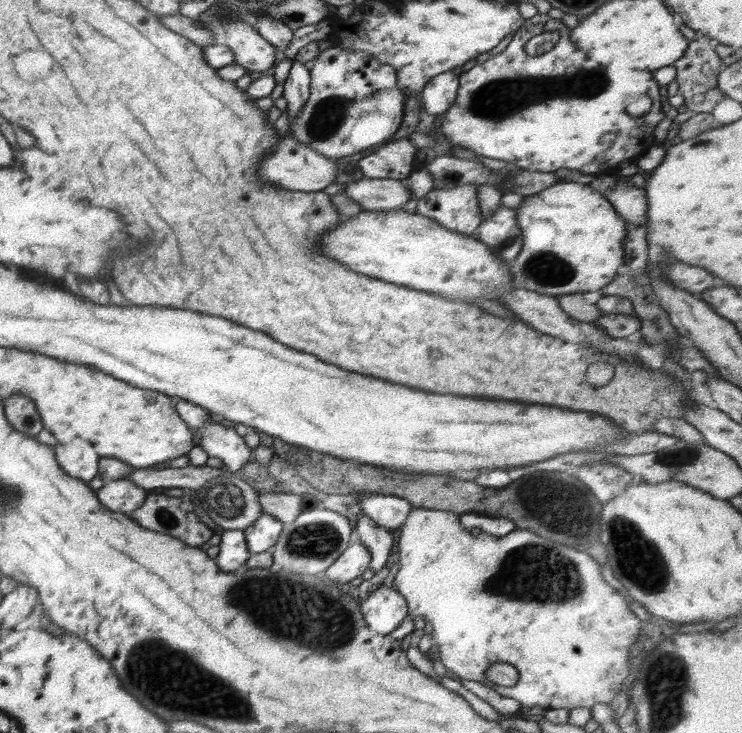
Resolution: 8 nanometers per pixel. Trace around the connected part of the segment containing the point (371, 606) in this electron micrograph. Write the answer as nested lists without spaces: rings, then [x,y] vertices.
[[[380,585],[361,604],[366,625],[376,634],[390,635],[409,616],[405,597],[397,589]]]

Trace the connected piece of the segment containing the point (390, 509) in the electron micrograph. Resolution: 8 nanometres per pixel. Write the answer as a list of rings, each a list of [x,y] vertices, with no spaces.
[[[354,492],[362,512],[382,527],[396,529],[408,518],[414,508],[410,501],[396,495],[370,494],[370,492]]]

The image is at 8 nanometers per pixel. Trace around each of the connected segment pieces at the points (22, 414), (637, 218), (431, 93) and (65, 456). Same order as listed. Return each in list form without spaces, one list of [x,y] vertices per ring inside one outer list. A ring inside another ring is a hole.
[[[14,394],[3,400],[3,409],[6,420],[16,429],[36,438],[42,431],[42,421],[36,405],[24,394]]]
[[[620,176],[619,182],[611,189],[606,196],[627,222],[632,224],[644,224],[646,212],[648,212],[648,200],[644,188],[631,186],[629,178]]]
[[[452,71],[432,77],[422,89],[422,105],[428,115],[444,114],[457,96],[459,77]]]
[[[72,440],[68,444],[58,444],[55,450],[57,463],[66,474],[76,477],[88,484],[97,476],[98,460],[94,446],[84,440]]]

